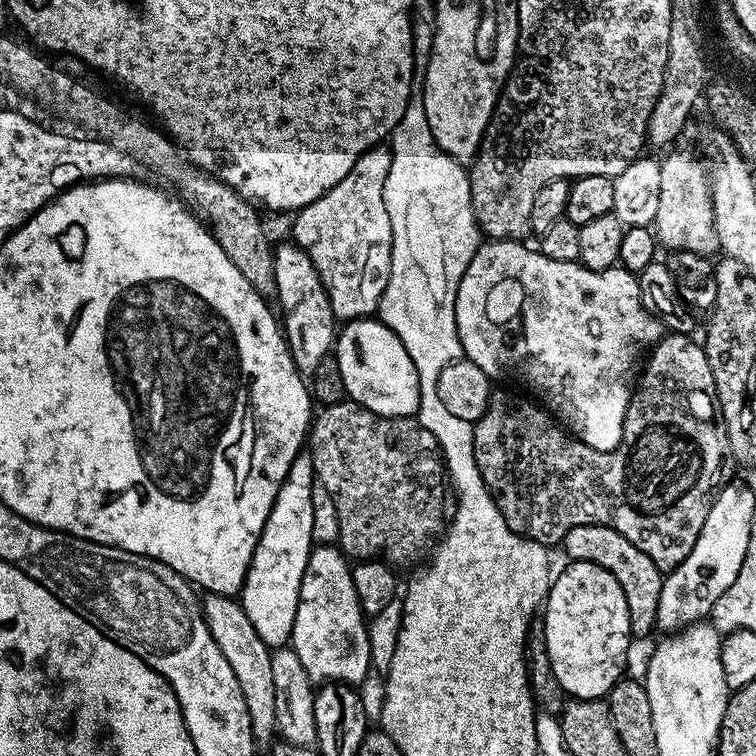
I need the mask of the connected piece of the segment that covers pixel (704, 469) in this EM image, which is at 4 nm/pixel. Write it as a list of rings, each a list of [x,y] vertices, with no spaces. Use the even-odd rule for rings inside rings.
[[[688,334],[685,335],[683,340],[676,340],[676,392],[672,392],[672,388],[664,388],[664,384],[660,384],[660,380],[656,380],[656,372],[652,372],[652,368],[649,368],[646,364],[643,365],[632,398],[628,401],[622,438],[618,442],[618,446],[609,452],[599,452],[590,446],[586,446],[582,441],[565,431],[535,399],[529,398],[527,395],[524,395],[525,397],[515,396],[512,392],[504,392],[501,396],[499,393],[494,402],[489,402],[484,415],[488,418],[493,416],[500,424],[488,424],[489,422],[472,424],[474,458],[484,479],[484,484],[488,487],[488,493],[492,496],[492,501],[498,506],[502,518],[506,518],[506,526],[510,530],[514,530],[520,536],[525,536],[528,540],[533,540],[545,546],[553,546],[552,544],[559,545],[563,541],[566,525],[601,524],[607,528],[618,530],[618,534],[622,534],[622,538],[634,542],[638,546],[638,550],[642,550],[642,554],[650,557],[654,562],[654,566],[660,568],[661,573],[672,572],[682,563],[683,559],[690,554],[690,550],[694,548],[699,532],[702,530],[703,523],[706,522],[706,516],[710,513],[716,496],[725,483],[732,480],[734,476],[734,473],[732,473],[734,461],[730,450],[730,438],[726,434],[726,426],[720,413],[714,374],[710,370],[710,362],[708,361],[708,355],[704,352],[703,343],[696,341],[695,344],[693,340],[693,337]]]

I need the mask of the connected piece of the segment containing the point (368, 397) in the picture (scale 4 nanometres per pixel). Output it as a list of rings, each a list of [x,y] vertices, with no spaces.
[[[378,318],[349,320],[339,329],[334,341],[334,354],[338,358],[338,370],[342,370],[342,382],[346,382],[346,393],[361,408],[369,408],[379,416],[415,417],[420,411],[420,379],[414,362],[410,362],[410,354],[406,354],[406,346]]]

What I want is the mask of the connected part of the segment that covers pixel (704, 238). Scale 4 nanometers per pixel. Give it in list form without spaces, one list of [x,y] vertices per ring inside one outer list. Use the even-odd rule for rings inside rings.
[[[669,151],[668,157],[663,157],[660,169],[662,170],[662,195],[658,202],[658,214],[654,231],[657,241],[664,244],[668,250],[693,252],[696,255],[711,257],[719,249],[720,242],[714,226],[714,210],[712,209],[712,184],[709,173],[688,152]]]

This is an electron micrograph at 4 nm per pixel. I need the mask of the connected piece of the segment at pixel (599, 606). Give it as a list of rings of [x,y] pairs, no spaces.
[[[574,560],[567,566],[569,568],[566,569],[561,576],[559,573],[559,575],[553,579],[548,590],[546,603],[542,608],[542,619],[544,621],[544,629],[546,630],[546,650],[550,658],[550,666],[554,666],[554,678],[558,678],[562,690],[569,697],[578,700],[599,700],[607,697],[608,691],[625,675],[624,667],[628,664],[628,647],[634,643],[634,637],[630,630],[630,610],[626,606],[626,594],[622,594],[622,586],[618,582],[618,578],[614,578],[614,574],[610,574],[610,570],[606,570],[602,566],[591,564],[585,560]]]

